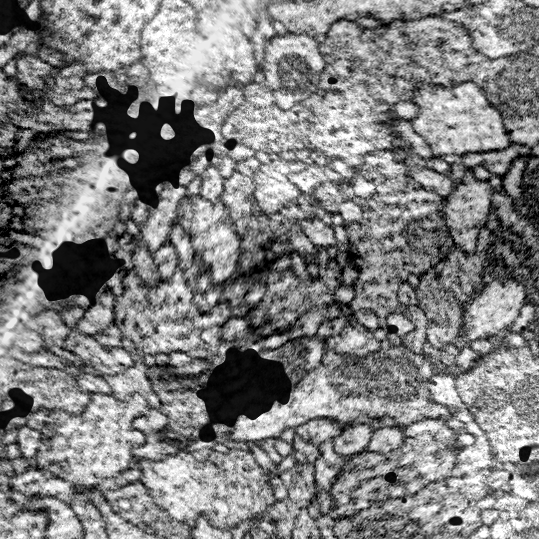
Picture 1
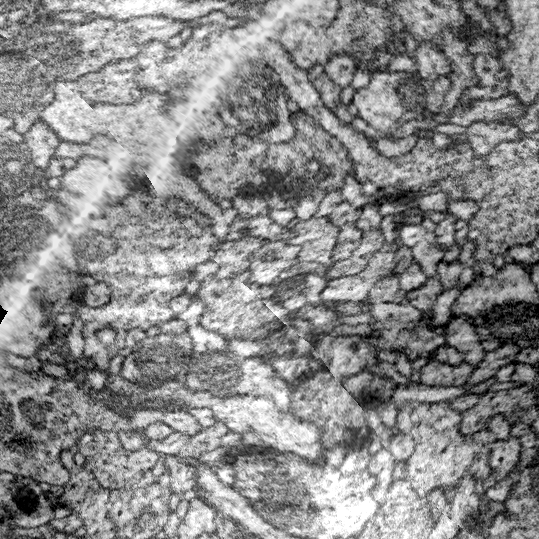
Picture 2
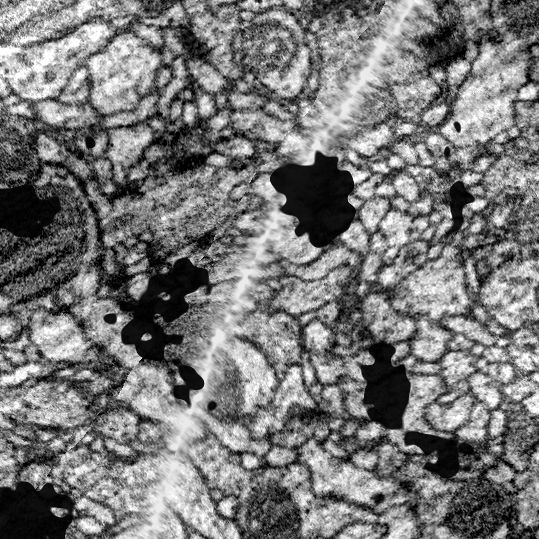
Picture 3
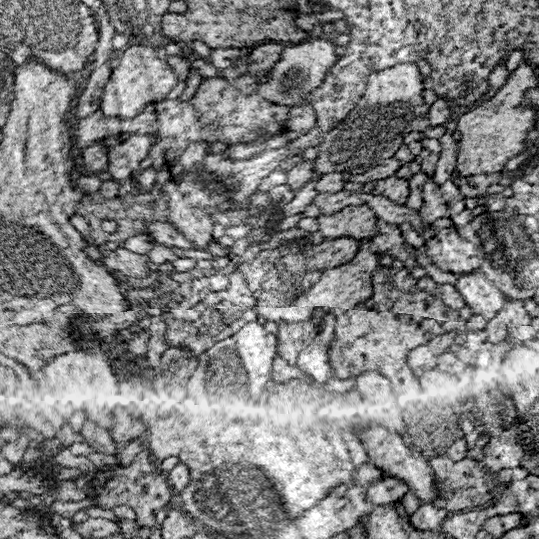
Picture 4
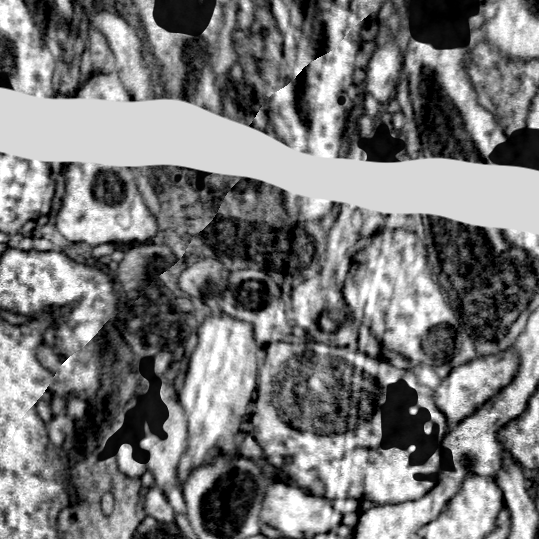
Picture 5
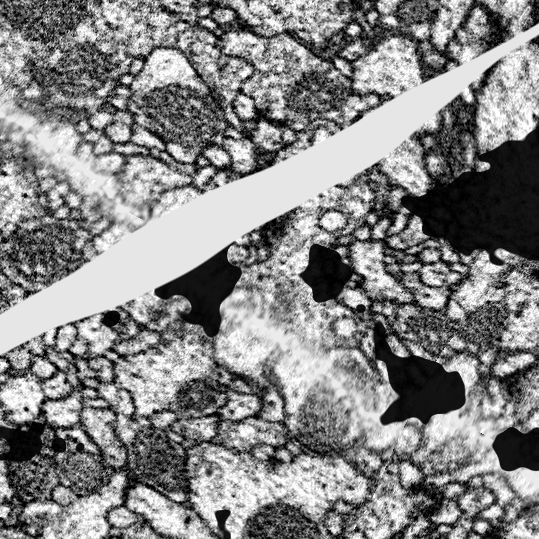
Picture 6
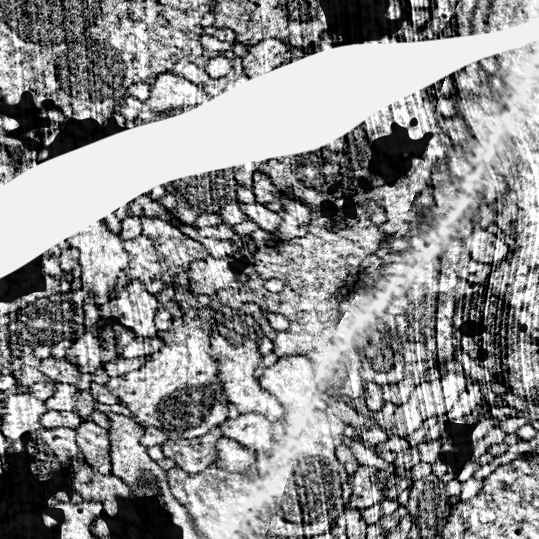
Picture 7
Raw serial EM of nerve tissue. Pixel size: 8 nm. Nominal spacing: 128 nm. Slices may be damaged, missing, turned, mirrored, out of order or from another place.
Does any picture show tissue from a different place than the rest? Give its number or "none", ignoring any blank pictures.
5

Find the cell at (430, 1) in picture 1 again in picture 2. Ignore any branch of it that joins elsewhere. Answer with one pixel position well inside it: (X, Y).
(100, 4)

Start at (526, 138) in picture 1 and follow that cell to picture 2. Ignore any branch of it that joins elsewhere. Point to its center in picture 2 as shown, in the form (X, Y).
(13, 87)

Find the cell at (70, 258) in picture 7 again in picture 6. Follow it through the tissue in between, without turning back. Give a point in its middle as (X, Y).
(57, 195)

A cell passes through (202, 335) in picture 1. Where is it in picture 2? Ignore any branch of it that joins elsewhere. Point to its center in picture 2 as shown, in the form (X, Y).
(395, 318)

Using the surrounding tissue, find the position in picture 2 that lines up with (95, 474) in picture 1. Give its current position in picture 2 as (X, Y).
(450, 508)

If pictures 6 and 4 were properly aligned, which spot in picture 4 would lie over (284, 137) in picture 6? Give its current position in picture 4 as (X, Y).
(247, 154)

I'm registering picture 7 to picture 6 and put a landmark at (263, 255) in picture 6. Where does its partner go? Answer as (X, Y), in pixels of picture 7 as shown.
(268, 282)

